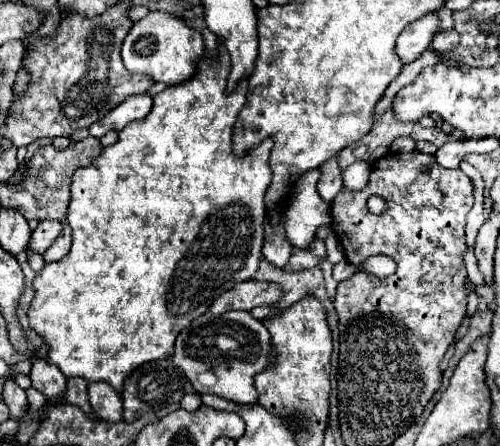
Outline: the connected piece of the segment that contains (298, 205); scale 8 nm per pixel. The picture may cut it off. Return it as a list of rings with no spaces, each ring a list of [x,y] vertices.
[[[318,169],[304,173],[290,195],[284,227],[288,241],[298,249],[308,249],[318,228],[332,222],[330,204],[316,194],[318,177]]]

